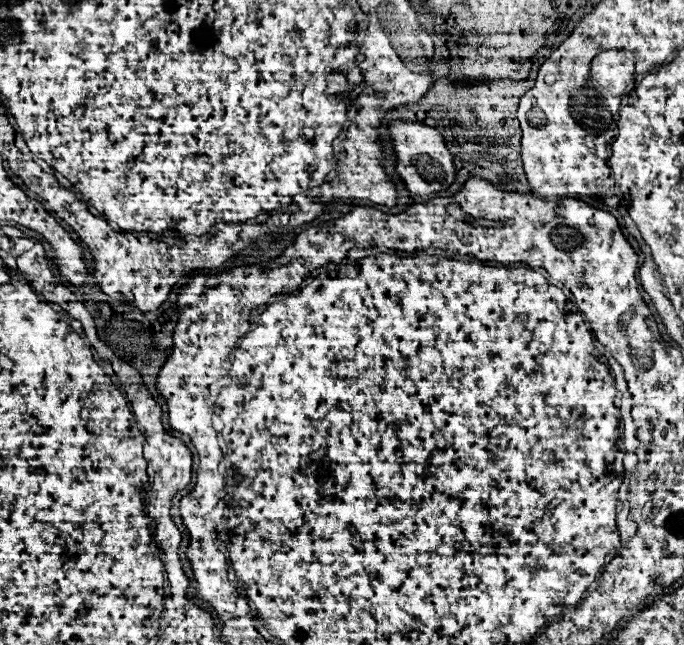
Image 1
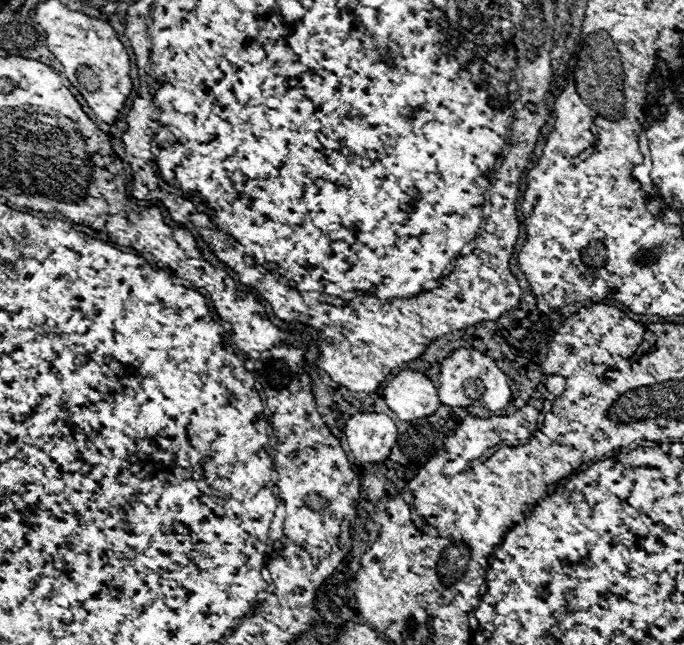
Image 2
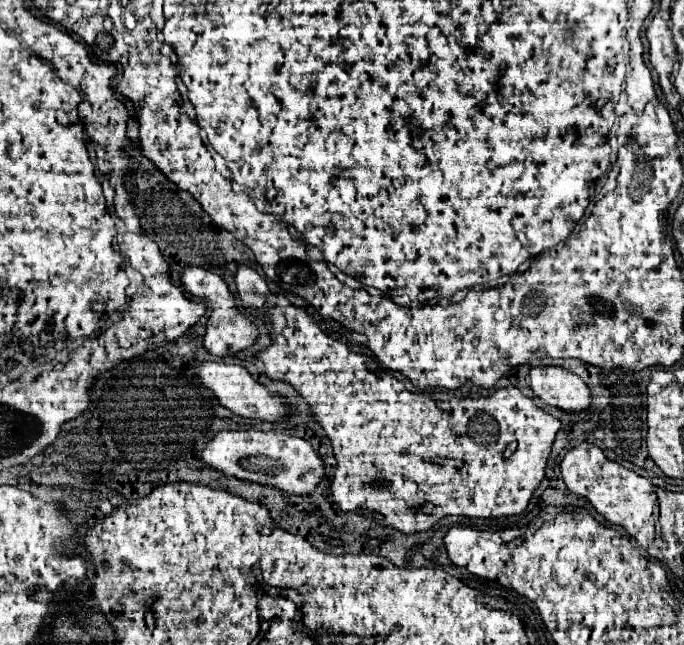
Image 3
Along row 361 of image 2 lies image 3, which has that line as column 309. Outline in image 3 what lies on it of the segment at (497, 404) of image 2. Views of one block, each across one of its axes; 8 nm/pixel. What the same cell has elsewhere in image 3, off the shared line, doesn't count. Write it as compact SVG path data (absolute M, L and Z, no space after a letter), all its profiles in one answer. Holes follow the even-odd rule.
M220 430L200 450L200 460L224 476L274 486L288 494L310 494L324 476L324 462L312 450L310 442L304 438L274 432Z

